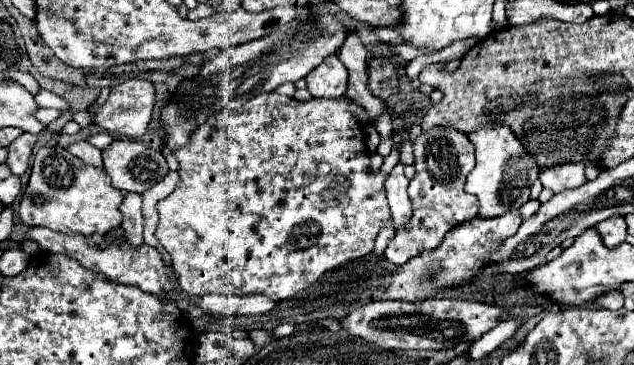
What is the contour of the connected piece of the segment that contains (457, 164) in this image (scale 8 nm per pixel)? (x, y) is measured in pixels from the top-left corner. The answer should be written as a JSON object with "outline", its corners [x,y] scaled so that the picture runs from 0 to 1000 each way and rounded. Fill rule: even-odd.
{"outline":[[[683,348],[651,392],[658,474],[645,501],[645,545],[651,562],[648,611],[639,627],[626,627],[623,649],[614,660],[604,699],[617,721],[636,726],[642,721],[642,710],[651,710],[667,688],[692,677],[692,666],[699,660],[705,633],[711,633],[711,622],[721,622],[724,611],[752,595],[756,551],[752,540],[733,529],[733,490],[749,458],[746,408],[749,403],[743,397],[733,364],[699,348]]]}

